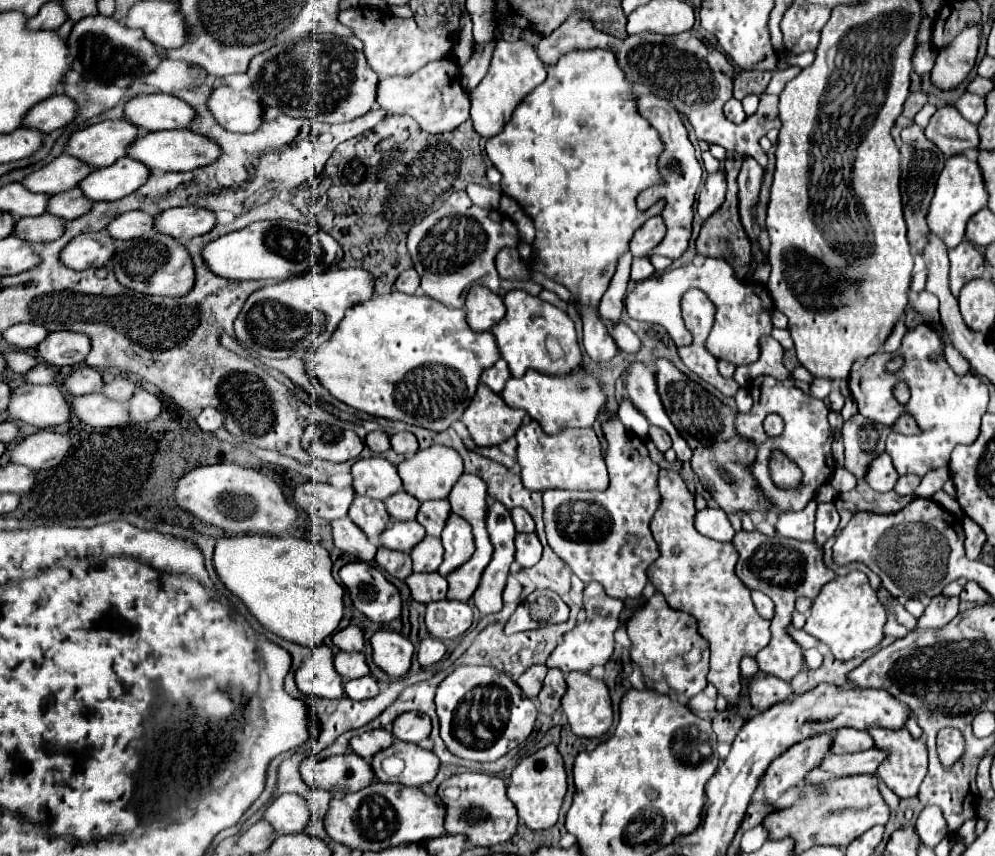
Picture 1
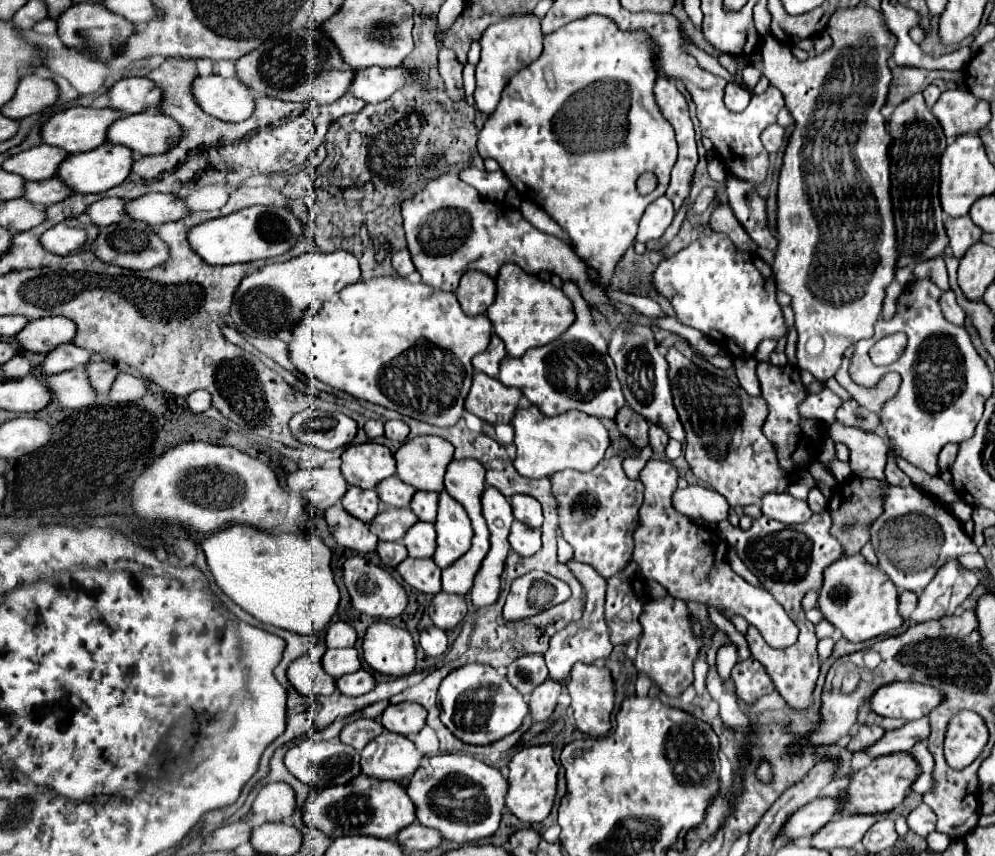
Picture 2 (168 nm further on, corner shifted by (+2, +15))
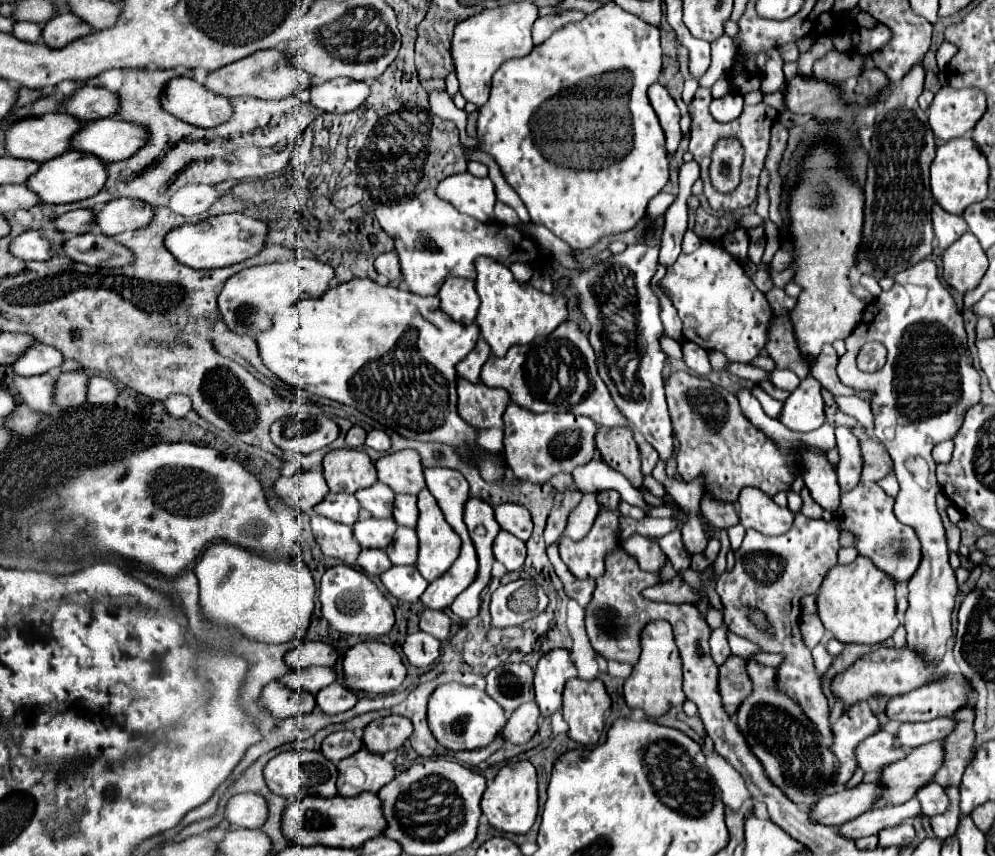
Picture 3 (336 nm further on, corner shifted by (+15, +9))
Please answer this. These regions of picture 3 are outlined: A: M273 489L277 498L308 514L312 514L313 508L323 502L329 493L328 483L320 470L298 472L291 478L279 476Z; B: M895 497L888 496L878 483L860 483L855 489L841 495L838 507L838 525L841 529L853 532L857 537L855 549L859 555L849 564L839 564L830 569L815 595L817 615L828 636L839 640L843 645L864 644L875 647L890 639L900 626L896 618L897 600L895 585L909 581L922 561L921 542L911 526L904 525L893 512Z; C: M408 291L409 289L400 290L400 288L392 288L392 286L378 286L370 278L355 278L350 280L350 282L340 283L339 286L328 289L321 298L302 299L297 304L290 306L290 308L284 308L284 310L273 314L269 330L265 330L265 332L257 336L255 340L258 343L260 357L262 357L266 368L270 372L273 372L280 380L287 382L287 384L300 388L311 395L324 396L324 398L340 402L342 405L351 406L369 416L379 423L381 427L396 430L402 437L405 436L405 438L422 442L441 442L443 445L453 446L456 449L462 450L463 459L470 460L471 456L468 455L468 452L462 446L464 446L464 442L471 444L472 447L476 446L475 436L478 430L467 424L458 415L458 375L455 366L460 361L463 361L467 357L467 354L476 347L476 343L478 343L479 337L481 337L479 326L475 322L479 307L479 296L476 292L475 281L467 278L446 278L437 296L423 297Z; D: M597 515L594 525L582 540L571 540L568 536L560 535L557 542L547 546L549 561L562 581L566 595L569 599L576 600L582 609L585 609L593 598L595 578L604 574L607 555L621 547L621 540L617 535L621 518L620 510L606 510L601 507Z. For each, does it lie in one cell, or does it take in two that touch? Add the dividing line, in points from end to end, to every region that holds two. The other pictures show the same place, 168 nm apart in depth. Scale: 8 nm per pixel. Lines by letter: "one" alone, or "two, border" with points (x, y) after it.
A: one
B: two, border (859, 555), (867, 557), (895, 584)
C: two, border (437, 294), (439, 307), (456, 321), (466, 324), (474, 321)
D: two, border (557, 542), (558, 555), (563, 564), (580, 579), (594, 579)

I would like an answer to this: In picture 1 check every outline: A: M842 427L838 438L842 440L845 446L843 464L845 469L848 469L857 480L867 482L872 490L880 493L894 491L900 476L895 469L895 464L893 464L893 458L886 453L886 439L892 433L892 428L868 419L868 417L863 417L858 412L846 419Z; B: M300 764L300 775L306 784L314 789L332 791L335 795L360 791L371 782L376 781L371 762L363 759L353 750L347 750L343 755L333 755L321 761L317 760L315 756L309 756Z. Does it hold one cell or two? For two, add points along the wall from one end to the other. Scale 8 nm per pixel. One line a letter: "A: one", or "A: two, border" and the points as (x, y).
A: two, border (885, 453), (880, 454), (869, 465), (864, 480)
B: one

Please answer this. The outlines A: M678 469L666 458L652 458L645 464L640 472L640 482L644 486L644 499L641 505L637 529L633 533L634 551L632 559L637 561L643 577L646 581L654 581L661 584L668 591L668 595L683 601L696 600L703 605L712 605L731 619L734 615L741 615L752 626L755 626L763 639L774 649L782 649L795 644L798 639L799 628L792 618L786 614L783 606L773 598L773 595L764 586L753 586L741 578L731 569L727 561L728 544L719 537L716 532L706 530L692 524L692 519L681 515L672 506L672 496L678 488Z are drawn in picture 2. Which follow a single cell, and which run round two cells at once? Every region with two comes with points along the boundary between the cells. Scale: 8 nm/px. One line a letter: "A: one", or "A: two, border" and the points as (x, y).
A: one

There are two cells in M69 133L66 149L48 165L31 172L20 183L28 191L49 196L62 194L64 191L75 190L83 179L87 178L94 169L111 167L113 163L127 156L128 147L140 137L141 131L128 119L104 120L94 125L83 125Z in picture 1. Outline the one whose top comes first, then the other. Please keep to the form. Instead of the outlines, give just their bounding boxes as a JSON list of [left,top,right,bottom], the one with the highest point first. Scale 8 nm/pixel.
[[64,119,141,169],[20,152,93,195]]

